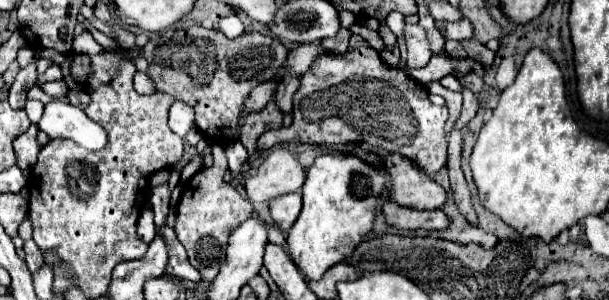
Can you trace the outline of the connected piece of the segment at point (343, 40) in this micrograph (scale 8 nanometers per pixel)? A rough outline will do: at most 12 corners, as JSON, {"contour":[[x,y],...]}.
{"contour":[[347,28],[335,34],[335,38],[323,40],[323,48],[345,52],[349,46]]}

